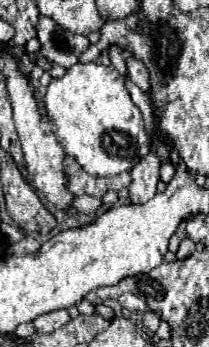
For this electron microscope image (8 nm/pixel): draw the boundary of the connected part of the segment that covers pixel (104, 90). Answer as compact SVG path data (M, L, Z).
M72 65L64 77L52 79L44 95L44 105L64 153L76 157L88 175L112 177L128 171L150 149L142 113L132 103L122 75L112 65Z

